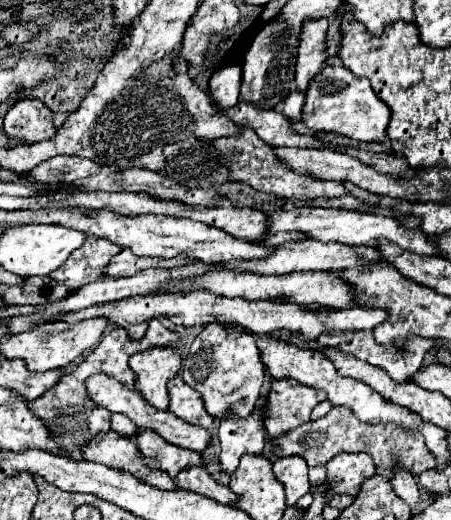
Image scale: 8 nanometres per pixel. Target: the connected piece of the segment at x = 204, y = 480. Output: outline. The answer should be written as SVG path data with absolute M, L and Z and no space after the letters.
M185 468L185 470L181 470L179 476L175 478L175 484L177 484L177 488L203 494L211 500L221 502L221 504L237 502L237 494L231 492L231 488L215 482L205 468Z

